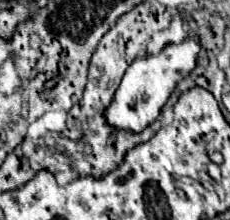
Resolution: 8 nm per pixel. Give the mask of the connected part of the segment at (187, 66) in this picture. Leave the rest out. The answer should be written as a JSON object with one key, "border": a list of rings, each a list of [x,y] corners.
{"border":[[[189,37],[181,43],[167,45],[157,55],[137,57],[125,72],[117,93],[113,97],[113,105],[105,111],[109,125],[113,125],[117,129],[129,129],[129,131],[139,133],[149,123],[153,123],[159,117],[161,107],[167,103],[171,91],[175,89],[177,81],[181,81],[183,77],[187,77],[193,71],[199,51],[201,51],[201,43],[193,37]]]}

